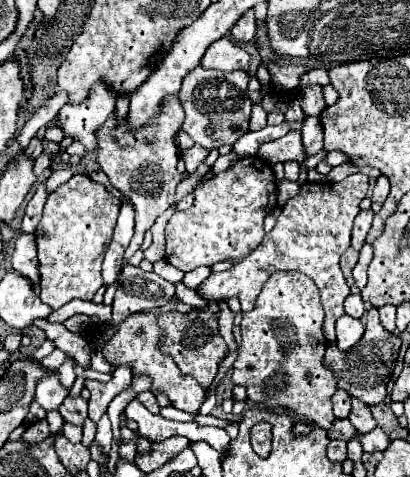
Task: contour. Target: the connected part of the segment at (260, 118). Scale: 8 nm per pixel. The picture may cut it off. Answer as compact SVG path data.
M254 105L250 115L249 130L258 131L258 129L266 127L266 115L268 115L268 113L266 113L260 105Z

